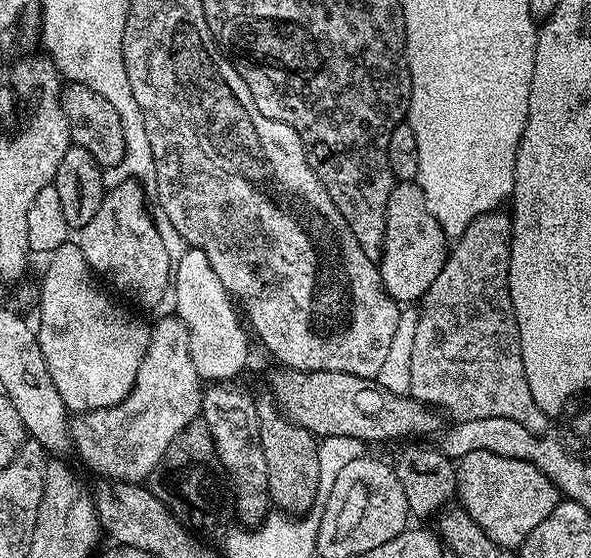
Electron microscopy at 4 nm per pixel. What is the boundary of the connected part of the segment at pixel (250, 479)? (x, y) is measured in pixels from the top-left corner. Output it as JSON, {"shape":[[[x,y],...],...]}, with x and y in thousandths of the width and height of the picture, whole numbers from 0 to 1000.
{"shape":[[[355,685],[347,690],[342,706],[342,735],[338,749],[352,756],[359,771],[362,797],[369,808],[372,828],[382,837],[396,878],[396,916],[401,930],[409,930],[416,943],[430,943],[443,927],[459,916],[457,880],[453,878],[453,828],[447,828],[447,806],[440,799],[440,756],[430,726],[431,711],[421,710],[396,685]]]}

